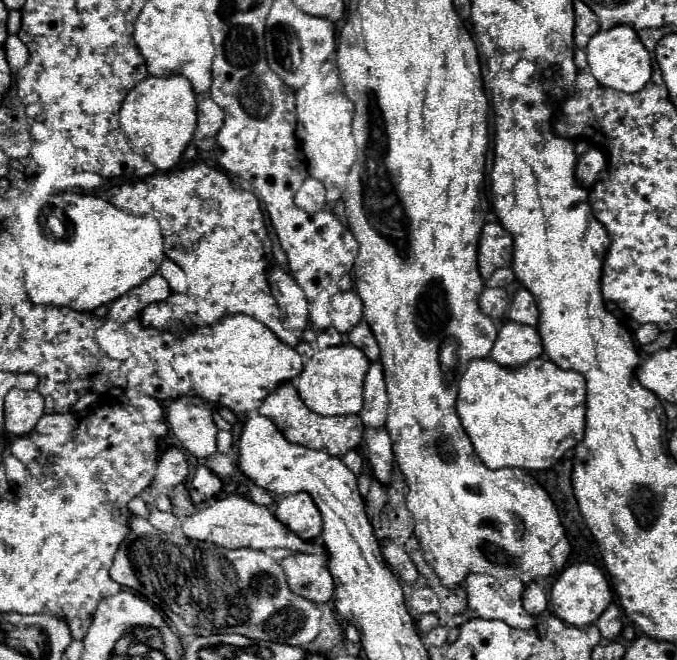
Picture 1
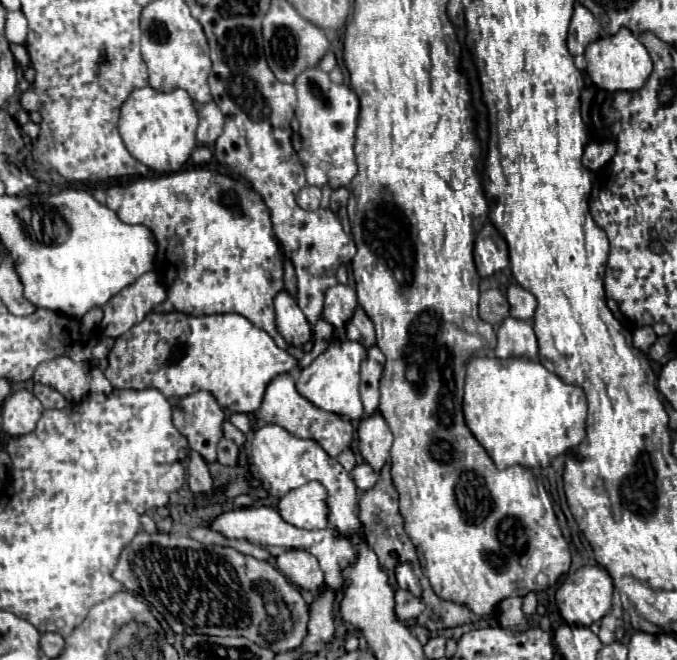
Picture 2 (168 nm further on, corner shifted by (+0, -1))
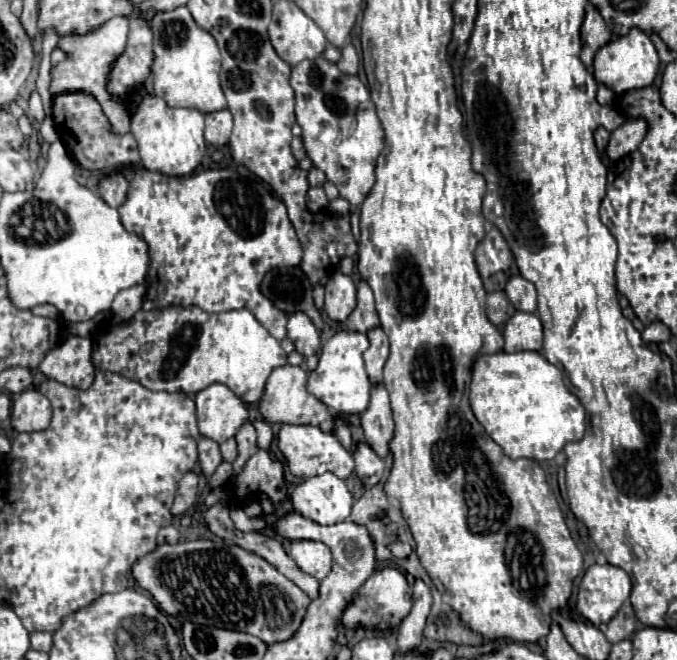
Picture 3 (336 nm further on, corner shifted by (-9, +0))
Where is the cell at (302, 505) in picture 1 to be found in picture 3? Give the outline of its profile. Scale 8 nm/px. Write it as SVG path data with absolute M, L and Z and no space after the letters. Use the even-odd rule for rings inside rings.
M327 471L299 483L291 493L291 503L297 513L319 525L335 525L351 515L355 495L345 479Z

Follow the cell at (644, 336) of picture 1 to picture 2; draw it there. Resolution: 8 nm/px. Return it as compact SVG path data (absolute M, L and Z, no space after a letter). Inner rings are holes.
M642 326L642 328L638 328L638 330L633 333L633 344L638 350L648 352L648 348L656 342L656 338L658 338L658 336L654 334L654 330L652 330L650 326Z

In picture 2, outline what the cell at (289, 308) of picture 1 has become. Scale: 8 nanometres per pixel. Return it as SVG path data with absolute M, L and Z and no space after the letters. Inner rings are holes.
M280 290L274 298L276 310L276 328L284 340L292 346L302 346L312 338L312 326L302 314L296 298L290 298L286 290Z

